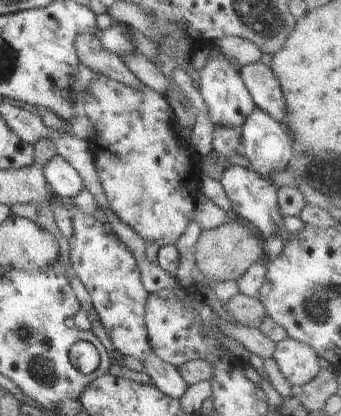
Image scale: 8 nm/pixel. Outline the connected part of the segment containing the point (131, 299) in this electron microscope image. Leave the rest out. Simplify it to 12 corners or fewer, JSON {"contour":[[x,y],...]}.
{"contour":[[75,211],[71,268],[114,350],[179,400],[189,386],[148,344],[136,259]]}

